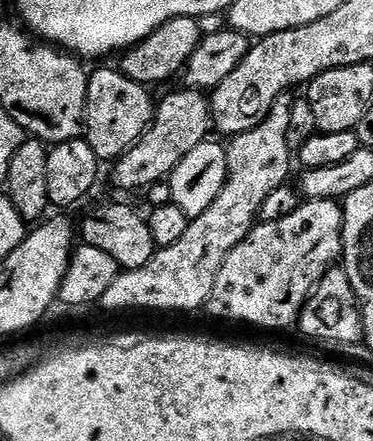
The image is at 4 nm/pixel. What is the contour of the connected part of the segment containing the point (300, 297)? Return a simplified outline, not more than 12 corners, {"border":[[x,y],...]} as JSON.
{"border":[[304,200],[221,263],[223,317],[287,329],[343,256],[343,207]]}

